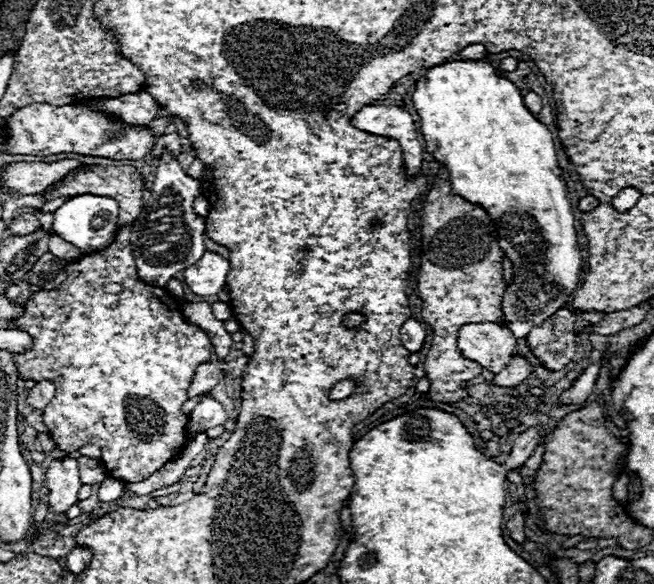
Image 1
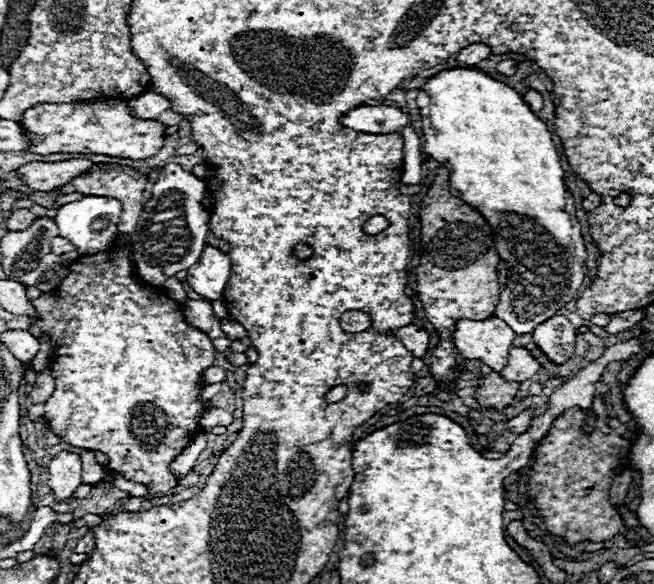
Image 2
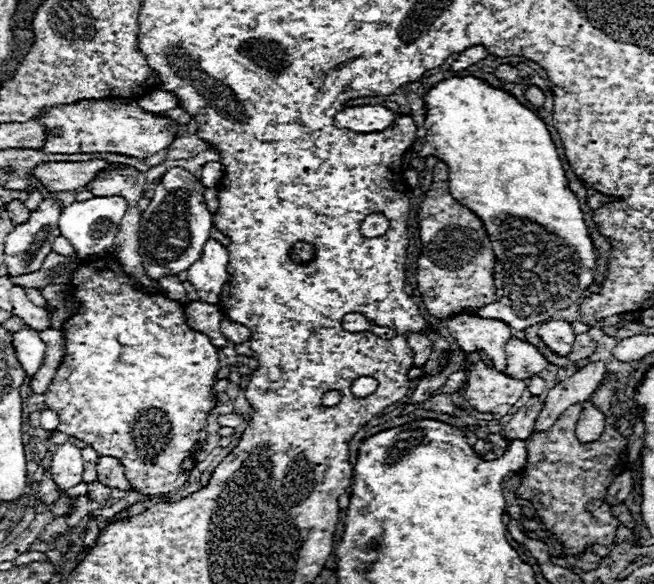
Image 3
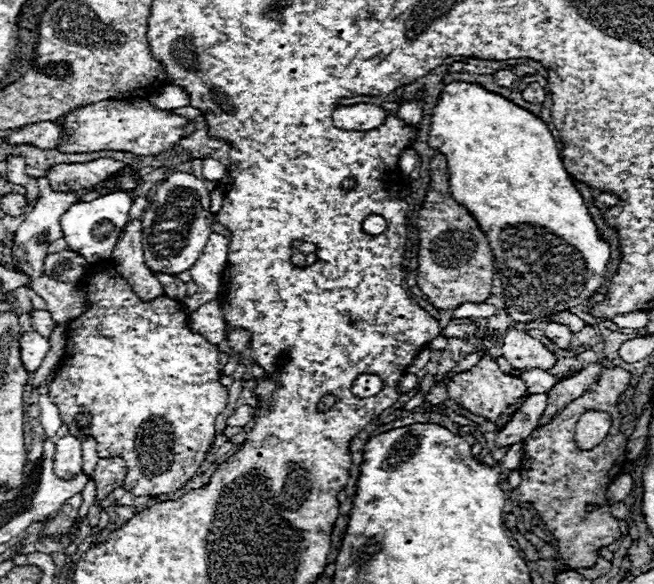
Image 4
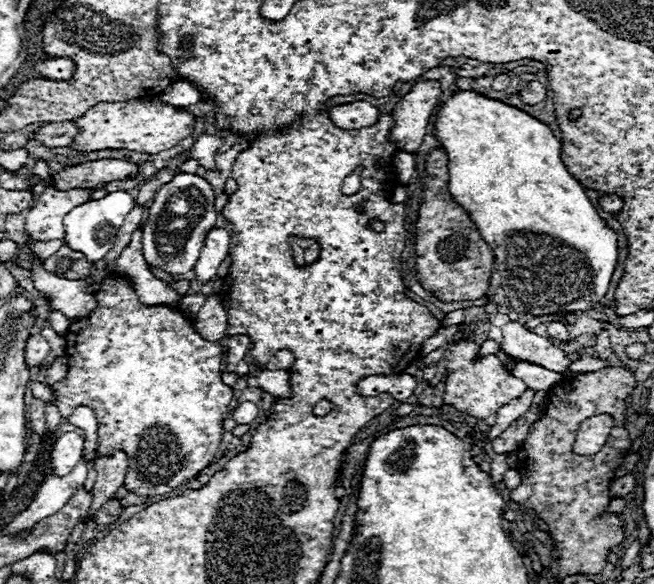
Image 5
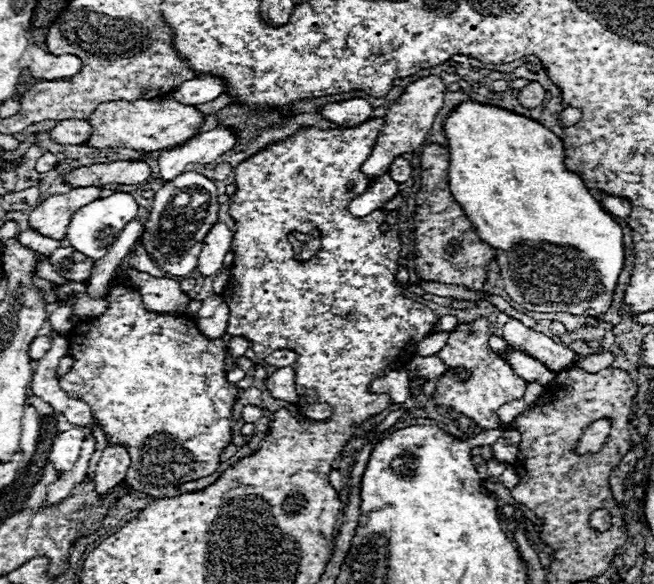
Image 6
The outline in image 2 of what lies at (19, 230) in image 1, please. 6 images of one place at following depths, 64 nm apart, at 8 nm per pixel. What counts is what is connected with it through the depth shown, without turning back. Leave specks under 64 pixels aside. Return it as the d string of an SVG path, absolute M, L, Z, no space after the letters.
M14 210L12 216L8 218L8 230L20 230L20 228L30 228L34 224L36 216L30 210Z

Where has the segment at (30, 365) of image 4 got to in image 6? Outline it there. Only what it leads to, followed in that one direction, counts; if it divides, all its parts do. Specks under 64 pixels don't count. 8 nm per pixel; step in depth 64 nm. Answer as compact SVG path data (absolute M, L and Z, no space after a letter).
M36 336L30 344L28 356L30 356L30 360L40 360L48 350L50 350L50 338L48 336Z

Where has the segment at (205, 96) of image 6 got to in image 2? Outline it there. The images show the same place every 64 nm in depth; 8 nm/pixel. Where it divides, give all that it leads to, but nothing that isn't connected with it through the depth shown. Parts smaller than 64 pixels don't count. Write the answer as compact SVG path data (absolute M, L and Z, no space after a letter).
M144 92L140 96L128 98L126 104L132 110L132 116L136 116L140 120L154 120L160 112L170 108L170 102L154 92Z

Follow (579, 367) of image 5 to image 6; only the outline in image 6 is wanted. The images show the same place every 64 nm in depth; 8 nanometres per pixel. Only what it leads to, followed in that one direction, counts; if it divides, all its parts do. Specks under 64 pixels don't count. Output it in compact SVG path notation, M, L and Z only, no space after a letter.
M602 352L602 354L594 354L594 356L576 356L576 364L580 368L584 368L586 372L600 372L604 368L608 368L614 360L612 352Z

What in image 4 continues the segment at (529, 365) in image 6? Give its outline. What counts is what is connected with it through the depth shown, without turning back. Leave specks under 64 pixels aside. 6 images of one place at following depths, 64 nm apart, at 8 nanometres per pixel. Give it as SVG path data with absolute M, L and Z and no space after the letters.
M526 370L526 372L520 372L518 376L526 382L530 394L544 394L556 384L556 378L544 370Z

